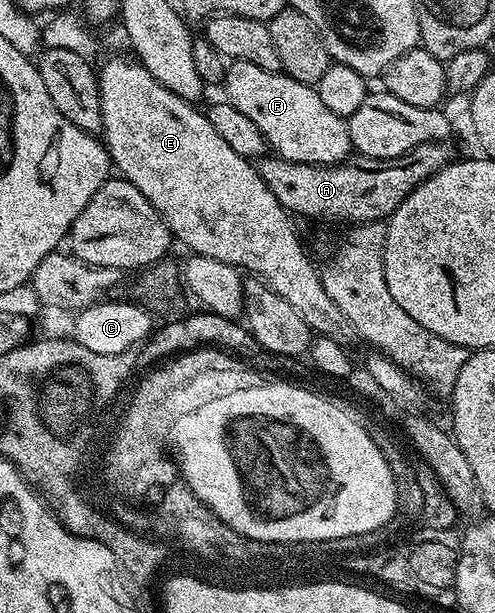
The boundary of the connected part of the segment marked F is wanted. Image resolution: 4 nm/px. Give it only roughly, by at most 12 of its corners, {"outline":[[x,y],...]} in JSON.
{"outline":[[233,61],[224,100],[276,156],[335,165],[349,126],[316,88]]}

